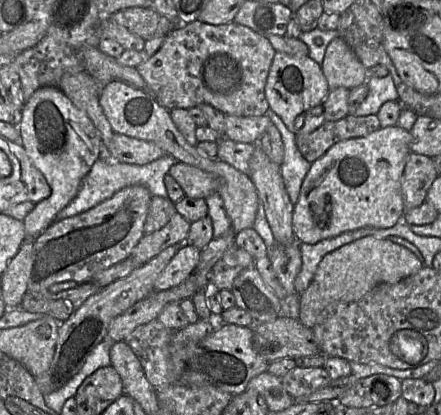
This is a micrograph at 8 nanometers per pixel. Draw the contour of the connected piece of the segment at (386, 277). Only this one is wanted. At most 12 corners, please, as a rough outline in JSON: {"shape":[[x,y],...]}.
{"shape":[[367,236],[322,258],[299,294],[312,329],[327,305],[358,301],[423,266],[389,238]]}

